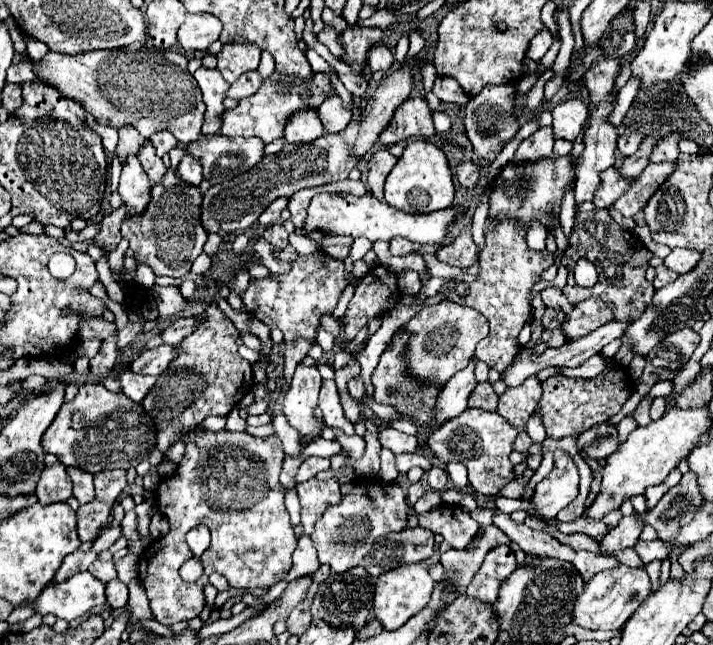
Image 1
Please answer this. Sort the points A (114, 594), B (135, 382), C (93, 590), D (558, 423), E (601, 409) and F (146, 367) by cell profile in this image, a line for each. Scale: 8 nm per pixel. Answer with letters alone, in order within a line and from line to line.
A
B
C
D E
F

